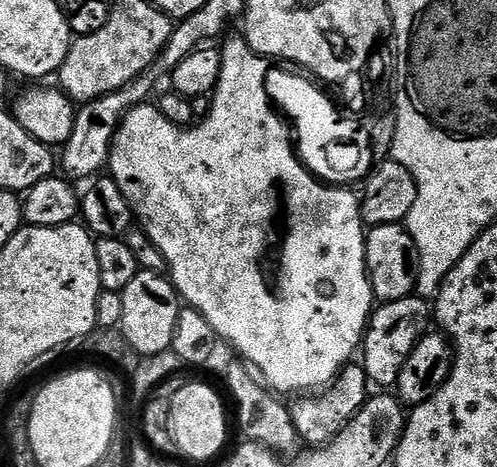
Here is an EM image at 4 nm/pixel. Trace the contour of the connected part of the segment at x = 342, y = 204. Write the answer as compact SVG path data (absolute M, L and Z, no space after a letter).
M226 36L219 45L221 78L217 80L217 87L211 94L212 105L208 115L198 120L192 127L182 127L163 119L156 104L144 103L135 106L125 114L121 124L116 128L107 169L115 179L115 183L119 183L119 191L123 191L136 224L143 227L151 243L159 247L167 266L167 276L182 302L188 308L199 311L203 319L207 319L207 323L215 327L218 338L224 344L226 341L242 357L238 357L242 362L252 366L259 374L260 380L272 392L278 395L286 395L285 393L309 395L329 386L362 348L365 331L369 327L369 319L375 308L373 288L365 266L367 226L361 220L361 202L358 194L356 192L353 194L352 188L326 184L318 179L306 168L305 162L295 152L290 130L282 114L268 97L265 80L271 68L270 62L259 56L245 42L244 36L228 37Z

